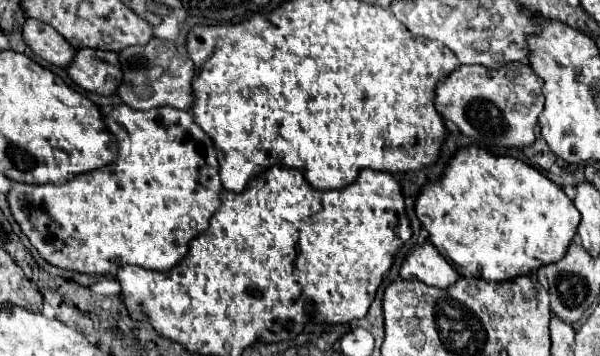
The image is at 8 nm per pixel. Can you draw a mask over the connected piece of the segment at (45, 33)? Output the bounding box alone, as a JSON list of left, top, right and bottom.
[24,19,76,69]

